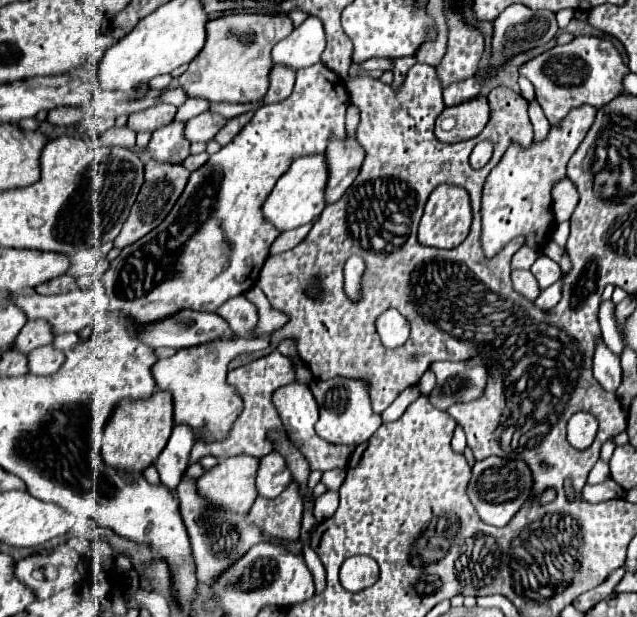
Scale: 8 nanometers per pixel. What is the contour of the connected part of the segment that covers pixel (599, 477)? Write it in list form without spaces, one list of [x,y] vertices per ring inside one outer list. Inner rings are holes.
[[[599,460],[599,462],[595,464],[595,468],[589,472],[587,484],[599,484],[599,482],[603,482],[603,480],[607,480],[607,478],[609,478],[609,466],[607,466],[603,460]]]

